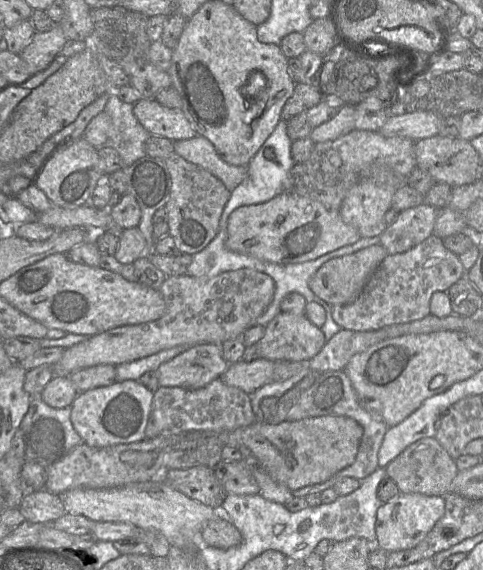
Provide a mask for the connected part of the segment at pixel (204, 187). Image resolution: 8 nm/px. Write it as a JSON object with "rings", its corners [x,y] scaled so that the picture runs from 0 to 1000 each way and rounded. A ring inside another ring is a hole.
{"rings":[[[364,268],[342,279],[342,289],[354,311],[352,344],[340,363],[348,375],[348,409],[377,444],[402,447],[451,411],[455,382],[478,337],[439,304]]]}

